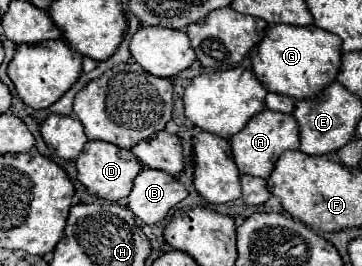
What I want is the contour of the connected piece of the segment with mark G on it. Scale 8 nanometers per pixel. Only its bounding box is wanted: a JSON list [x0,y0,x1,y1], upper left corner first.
[249,24,341,100]

